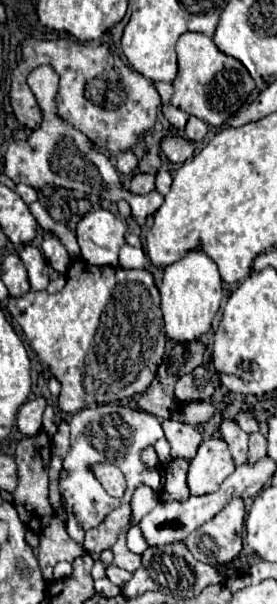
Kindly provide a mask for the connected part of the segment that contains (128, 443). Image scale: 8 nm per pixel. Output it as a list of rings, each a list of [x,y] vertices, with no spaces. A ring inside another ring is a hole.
[[[106,403],[106,405],[98,405],[98,407],[86,407],[72,415],[72,419],[70,419],[72,447],[70,447],[70,453],[62,461],[66,477],[64,477],[64,481],[60,481],[60,493],[84,531],[98,527],[110,511],[114,511],[116,507],[120,507],[124,503],[130,503],[134,489],[148,485],[154,491],[159,490],[160,465],[154,469],[148,469],[140,455],[146,447],[154,445],[160,437],[164,437],[164,431],[160,427],[160,421],[154,415],[148,415],[146,411],[124,407],[124,405]],[[96,463],[112,463],[124,473],[128,487],[120,499],[110,497],[104,491],[104,487],[98,483],[98,479],[92,473],[92,465],[96,465]]]

